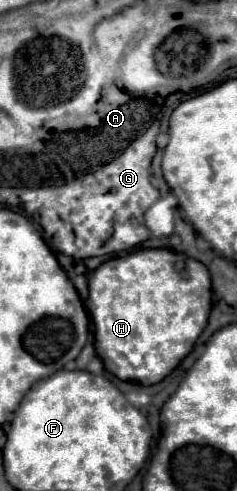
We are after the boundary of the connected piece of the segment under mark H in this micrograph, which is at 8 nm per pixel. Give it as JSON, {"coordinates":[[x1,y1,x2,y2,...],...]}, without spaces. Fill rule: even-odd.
{"coordinates":[[137,249,127,257,113,257,99,265,89,279,86,308,95,328,95,349,105,369,123,381,159,383,187,357,207,325,211,305,205,305,205,265,171,249]]}

